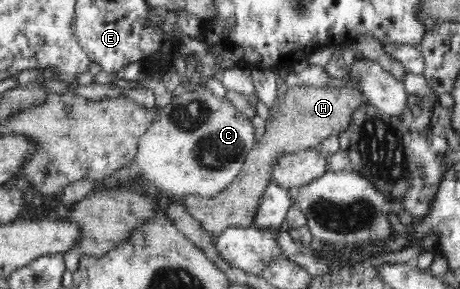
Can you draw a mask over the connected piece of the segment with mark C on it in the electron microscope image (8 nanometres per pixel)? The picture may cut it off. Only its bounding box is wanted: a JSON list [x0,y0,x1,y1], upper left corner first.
[134,89,255,198]

